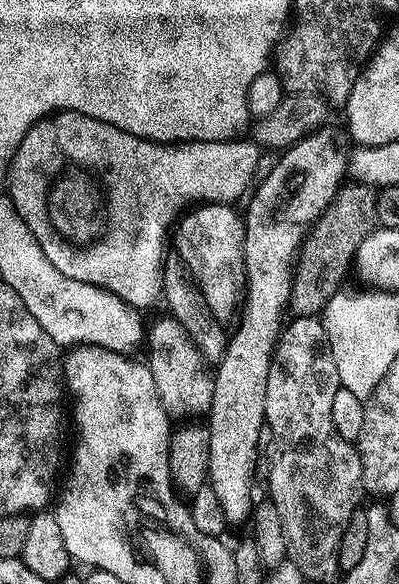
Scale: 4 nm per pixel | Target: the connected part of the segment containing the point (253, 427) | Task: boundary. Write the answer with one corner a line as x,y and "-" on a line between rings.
323,126
317,131
303,136
279,156
282,157
275,162
274,169
266,177
264,177
265,175
261,177
262,185
260,185
260,180
257,187
253,189
252,195
249,197
250,205
247,206
246,212
244,208
246,226
244,234
244,266
246,267
244,303
241,305
240,315
233,325
234,330
232,328
229,333
227,348
224,350
221,360
217,362
216,371
213,373
214,393
208,413
210,429
208,486
216,490
216,498
220,498
226,519
230,522
242,520
245,516
247,519
252,512
250,475
253,474
254,467
258,464
258,449
260,449
258,440
261,426
266,422
264,398
268,390
268,370
274,357
274,348
278,345
279,336
282,335
288,309
292,304
294,273
299,253
314,224
326,213
326,208
334,201
338,189
342,187
348,176
348,148
342,145
341,134
333,132
330,126

